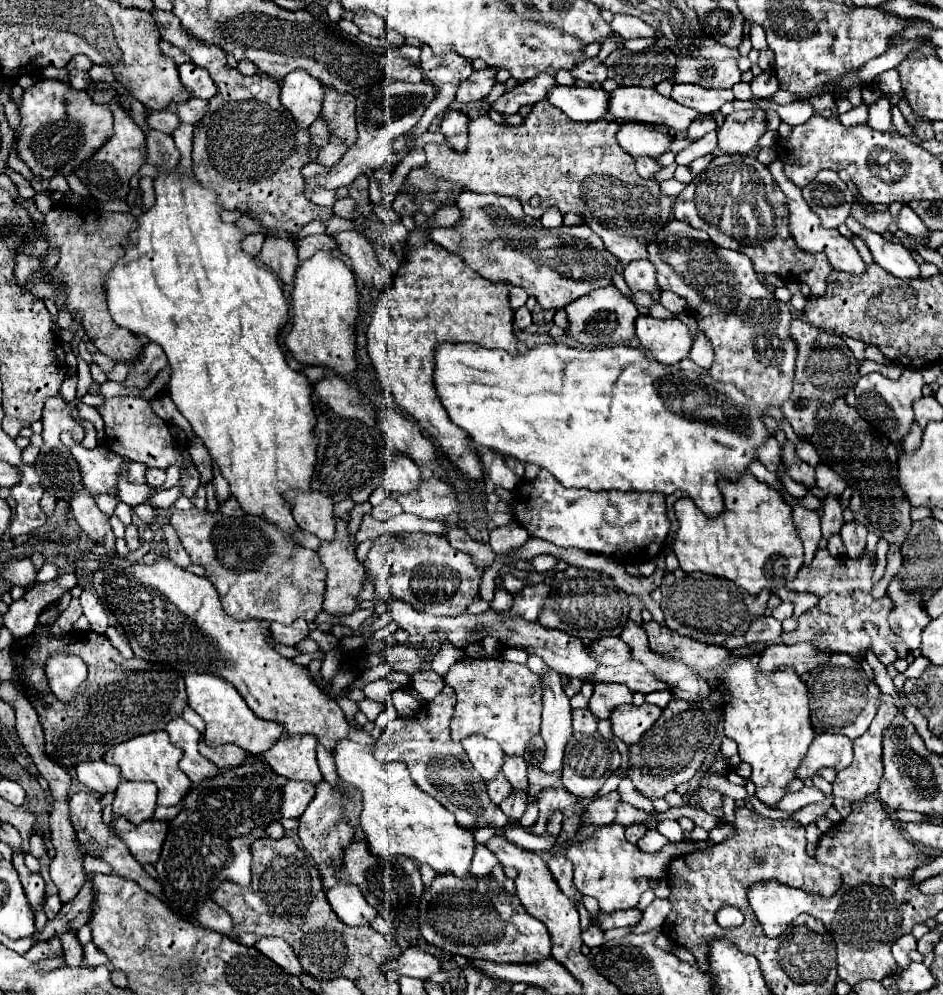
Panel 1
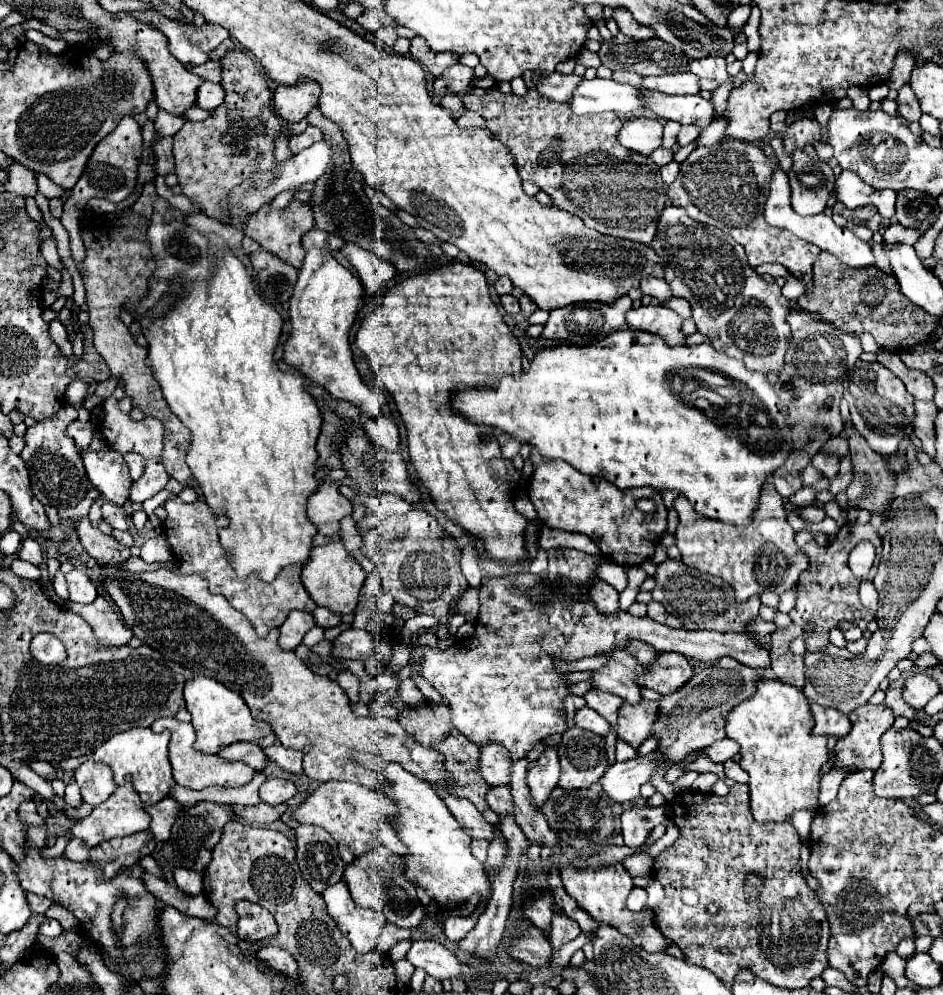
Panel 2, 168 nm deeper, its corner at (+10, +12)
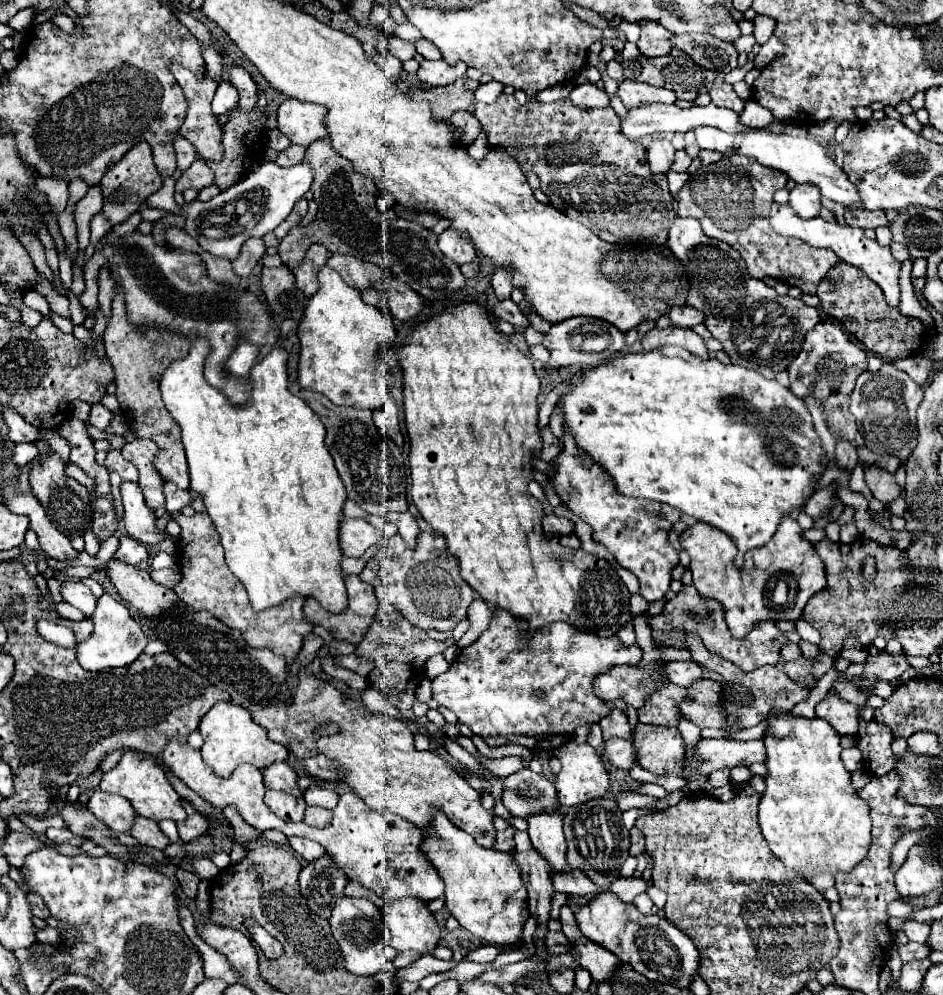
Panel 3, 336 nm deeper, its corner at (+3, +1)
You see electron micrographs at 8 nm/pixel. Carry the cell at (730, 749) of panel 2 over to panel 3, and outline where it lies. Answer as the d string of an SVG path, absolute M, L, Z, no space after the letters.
M728 737L702 739L696 745L694 755L686 759L684 775L690 769L698 769L702 775L710 775L712 771L724 767L752 765L764 761L766 761L766 749L762 747L762 739L756 741L734 741Z

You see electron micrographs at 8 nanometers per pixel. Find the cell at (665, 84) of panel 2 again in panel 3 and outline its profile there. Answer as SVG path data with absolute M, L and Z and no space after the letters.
M624 79L618 85L618 97L622 99L626 109L642 105L642 103L674 103L676 101L674 91L652 87L638 81L628 81L628 79Z

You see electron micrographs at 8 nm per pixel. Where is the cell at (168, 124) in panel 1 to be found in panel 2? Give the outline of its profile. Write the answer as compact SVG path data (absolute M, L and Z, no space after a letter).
M159 110L159 112L157 112L155 130L157 130L157 134L161 134L161 136L175 136L175 134L181 130L183 124L185 124L185 118L183 118L183 116L173 116L173 114L165 112L165 110Z

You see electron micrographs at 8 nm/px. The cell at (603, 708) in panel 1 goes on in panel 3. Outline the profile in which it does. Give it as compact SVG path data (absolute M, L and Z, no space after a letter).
M614 709L610 715L606 715L606 717L600 721L600 727L602 727L604 739L617 736L624 740L633 740L628 719L626 719L624 711L620 711L620 709Z

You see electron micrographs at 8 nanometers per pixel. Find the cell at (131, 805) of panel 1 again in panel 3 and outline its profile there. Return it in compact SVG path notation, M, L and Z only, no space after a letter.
M136 817L136 823L132 827L132 837L136 837L142 845L154 847L158 851L164 851L170 845L170 839L160 831L156 821L146 819L146 817Z

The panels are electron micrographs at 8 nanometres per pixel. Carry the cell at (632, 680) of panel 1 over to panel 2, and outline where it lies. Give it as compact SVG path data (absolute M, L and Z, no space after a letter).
M675 652L659 654L651 664L643 668L647 670L647 676L637 676L637 682L659 694L675 692L695 674L689 660Z

